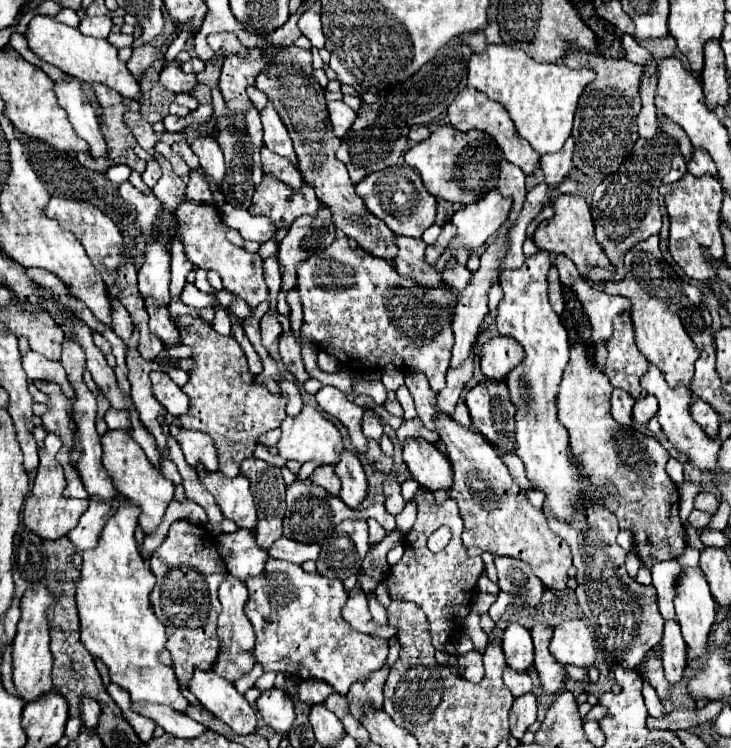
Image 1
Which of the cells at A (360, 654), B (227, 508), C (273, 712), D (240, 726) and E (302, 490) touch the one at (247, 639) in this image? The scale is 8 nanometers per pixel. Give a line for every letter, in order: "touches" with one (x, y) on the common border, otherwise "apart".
A: touches (250, 622)
B: apart
C: apart
D: touches (221, 676)
E: apart

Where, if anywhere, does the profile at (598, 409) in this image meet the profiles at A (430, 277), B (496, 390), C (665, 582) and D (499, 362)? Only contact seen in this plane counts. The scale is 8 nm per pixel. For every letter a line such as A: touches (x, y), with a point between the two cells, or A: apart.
A: apart
B: apart
C: touches (663, 561)
D: apart

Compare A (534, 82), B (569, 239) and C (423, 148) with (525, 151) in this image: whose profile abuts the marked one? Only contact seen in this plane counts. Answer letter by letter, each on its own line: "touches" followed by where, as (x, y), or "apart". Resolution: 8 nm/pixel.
A: touches (509, 117)
B: apart
C: touches (485, 133)

